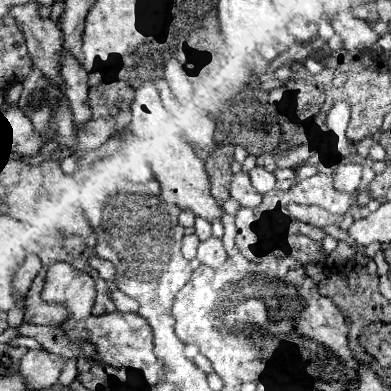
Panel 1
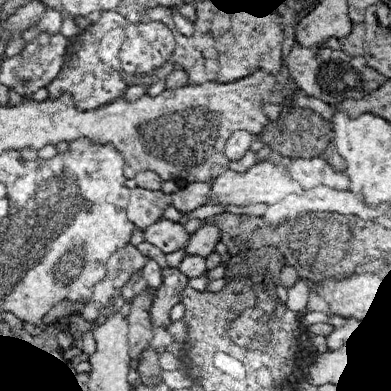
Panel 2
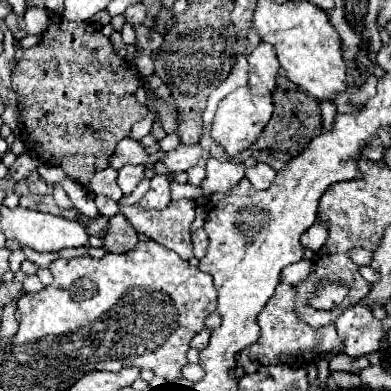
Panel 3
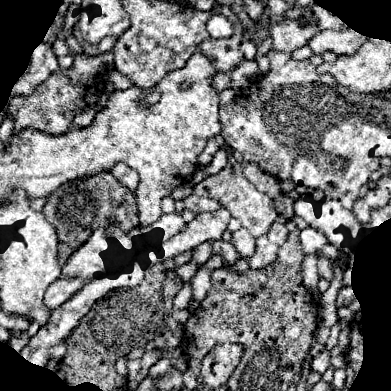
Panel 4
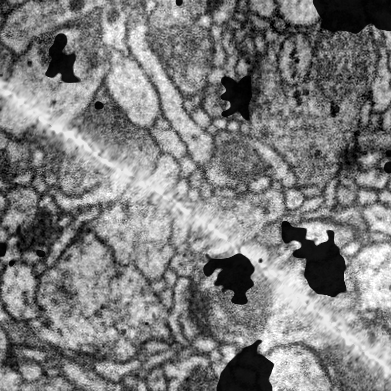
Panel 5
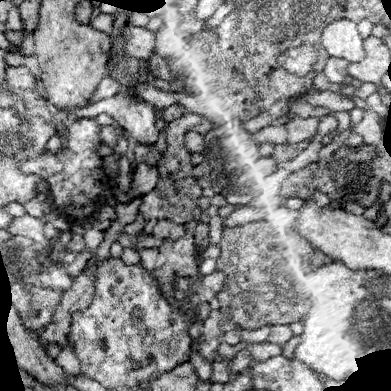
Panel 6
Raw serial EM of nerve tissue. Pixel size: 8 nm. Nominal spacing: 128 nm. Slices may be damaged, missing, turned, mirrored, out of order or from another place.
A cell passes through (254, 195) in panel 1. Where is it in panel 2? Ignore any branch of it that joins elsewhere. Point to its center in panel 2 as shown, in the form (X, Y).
(201, 243)

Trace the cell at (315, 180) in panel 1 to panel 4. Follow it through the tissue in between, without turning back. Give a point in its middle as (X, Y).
(265, 253)

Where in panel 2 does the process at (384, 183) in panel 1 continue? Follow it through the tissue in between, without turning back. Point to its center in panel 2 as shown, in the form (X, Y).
(148, 367)

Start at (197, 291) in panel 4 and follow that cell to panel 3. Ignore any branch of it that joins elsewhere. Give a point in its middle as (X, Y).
(128, 152)

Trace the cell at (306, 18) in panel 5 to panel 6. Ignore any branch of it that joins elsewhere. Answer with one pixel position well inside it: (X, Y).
(340, 39)

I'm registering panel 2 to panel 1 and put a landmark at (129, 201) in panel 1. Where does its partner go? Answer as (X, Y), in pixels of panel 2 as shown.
(212, 140)

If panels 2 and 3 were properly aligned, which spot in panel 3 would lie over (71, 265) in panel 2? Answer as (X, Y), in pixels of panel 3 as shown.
(90, 290)

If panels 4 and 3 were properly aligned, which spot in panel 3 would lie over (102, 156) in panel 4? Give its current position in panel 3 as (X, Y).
(297, 189)

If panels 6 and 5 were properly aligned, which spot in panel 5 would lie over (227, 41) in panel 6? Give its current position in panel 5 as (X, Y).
(331, 123)

